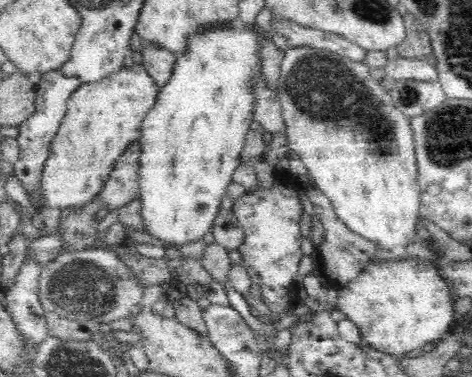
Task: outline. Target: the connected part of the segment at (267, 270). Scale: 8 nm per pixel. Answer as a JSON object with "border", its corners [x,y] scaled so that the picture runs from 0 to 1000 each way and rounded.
{"border":[[[591,456],[581,459],[581,491],[572,499],[559,499],[551,483],[544,483],[542,493],[534,499],[534,504],[519,507],[517,515],[508,525],[502,525],[494,533],[494,565],[500,570],[500,578],[506,584],[506,589],[513,594],[513,602],[517,602],[517,613],[521,615],[521,629],[517,647],[508,658],[511,679],[515,682],[515,708],[521,711],[521,716],[528,721],[528,727],[534,735],[534,743],[538,753],[549,753],[551,764],[555,769],[553,785],[559,790],[561,812],[568,812],[576,828],[597,828],[602,830],[608,817],[614,814],[617,798],[614,798],[614,775],[610,775],[610,764],[614,759],[625,756],[625,737],[631,732],[631,706],[636,706],[636,690],[640,690],[640,658],[636,655],[636,647],[640,647],[642,629],[636,615],[636,584],[640,584],[640,568],[644,568],[644,541],[640,541],[640,525],[636,525],[636,515],[644,515],[648,509],[650,499],[644,499],[640,493],[640,485],[631,480],[631,472],[621,472],[621,464],[608,456]]]}

